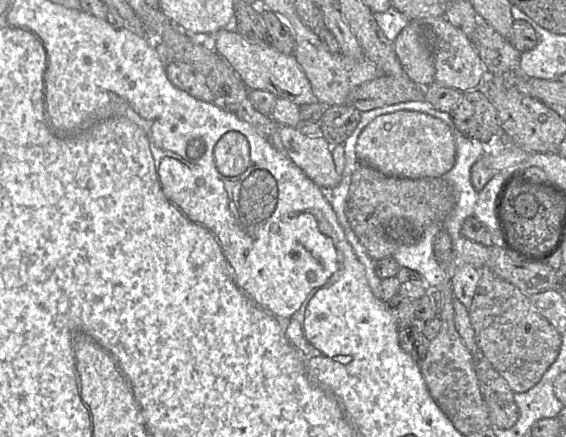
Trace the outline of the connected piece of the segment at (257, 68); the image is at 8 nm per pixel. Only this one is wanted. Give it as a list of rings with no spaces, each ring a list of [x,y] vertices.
[[[221,29],[211,35],[214,38],[214,50],[233,67],[249,90],[269,91],[298,106],[318,102],[294,54],[281,53],[266,42],[250,42],[236,31]]]

